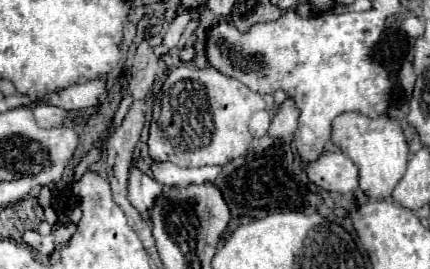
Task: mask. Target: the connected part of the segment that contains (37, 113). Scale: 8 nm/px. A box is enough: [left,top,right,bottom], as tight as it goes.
[32,105,68,127]

